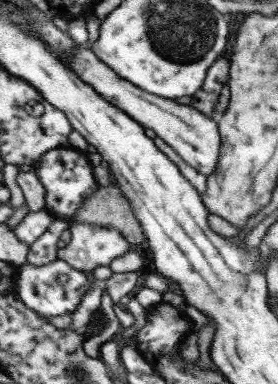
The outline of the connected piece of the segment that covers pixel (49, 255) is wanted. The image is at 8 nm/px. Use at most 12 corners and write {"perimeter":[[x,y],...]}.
{"perimeter":[[53,220],[29,246],[26,263],[41,267],[57,260],[57,243],[69,226]]}

